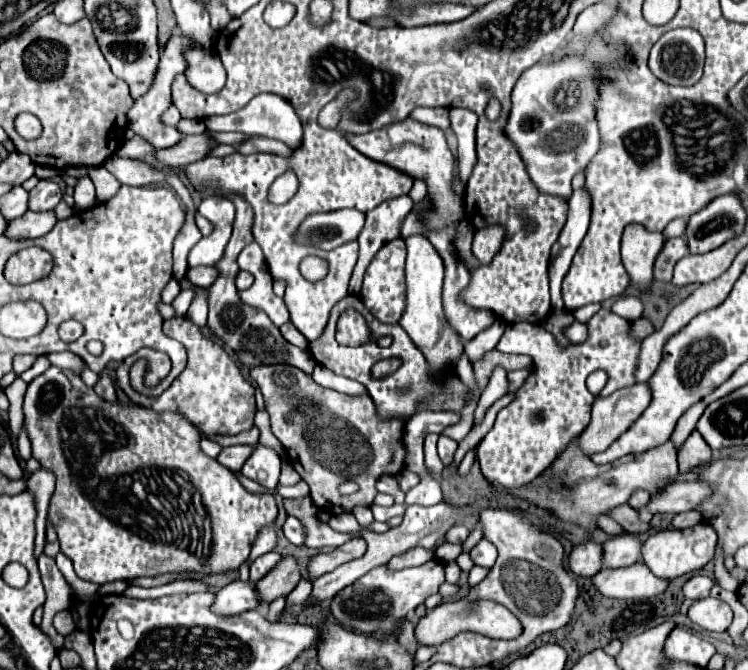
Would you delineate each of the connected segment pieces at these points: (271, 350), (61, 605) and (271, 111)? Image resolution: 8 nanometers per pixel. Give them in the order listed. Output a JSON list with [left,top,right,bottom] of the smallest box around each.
[[208,198,316,374],[38,552,72,650],[204,94,302,150]]

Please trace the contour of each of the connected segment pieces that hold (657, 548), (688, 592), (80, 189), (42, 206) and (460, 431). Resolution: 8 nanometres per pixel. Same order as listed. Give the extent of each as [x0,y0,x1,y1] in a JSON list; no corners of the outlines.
[[642,522,716,578],[684,574,716,600],[74,176,96,210],[30,180,62,210],[444,406,474,442]]

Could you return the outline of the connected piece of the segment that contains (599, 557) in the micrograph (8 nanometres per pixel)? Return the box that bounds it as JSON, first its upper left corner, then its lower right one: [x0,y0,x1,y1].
[570,540,604,576]

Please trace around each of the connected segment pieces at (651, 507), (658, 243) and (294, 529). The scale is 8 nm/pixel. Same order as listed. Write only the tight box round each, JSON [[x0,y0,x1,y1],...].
[[644,482,708,514],[622,224,666,286],[282,516,306,546]]

